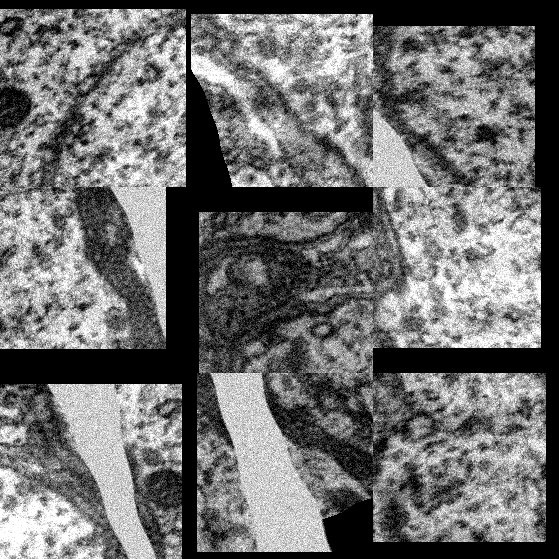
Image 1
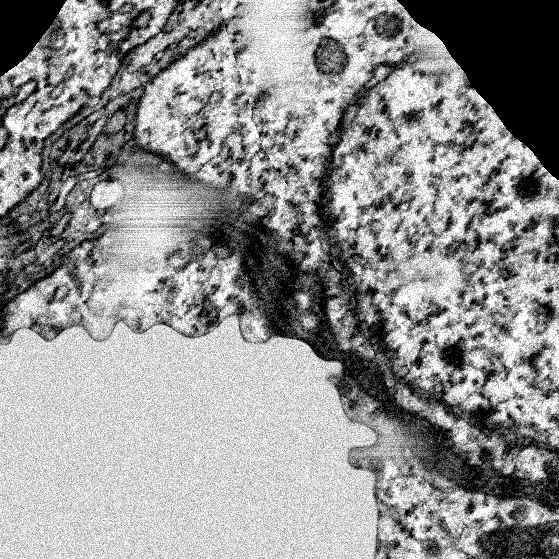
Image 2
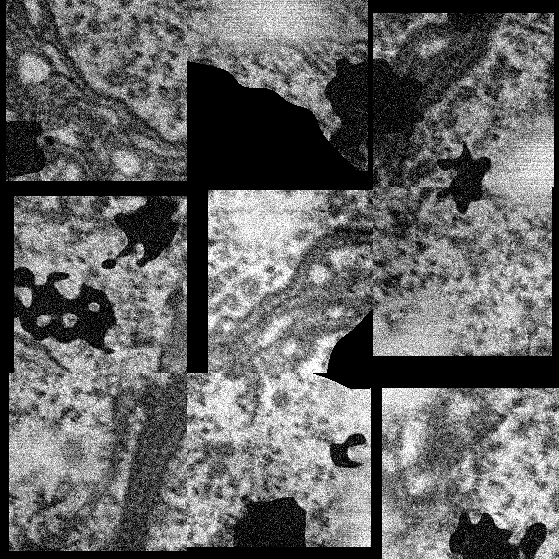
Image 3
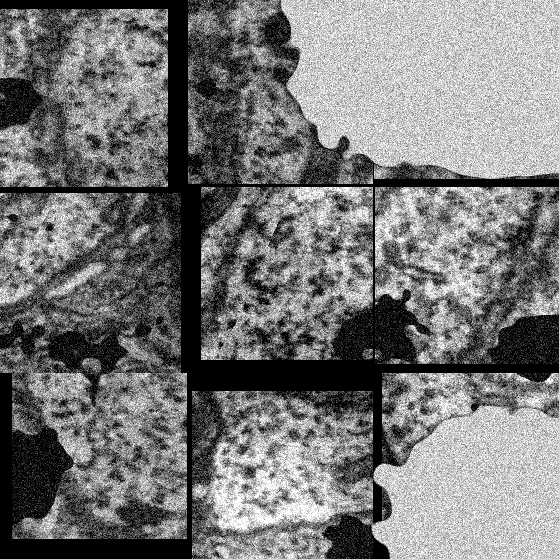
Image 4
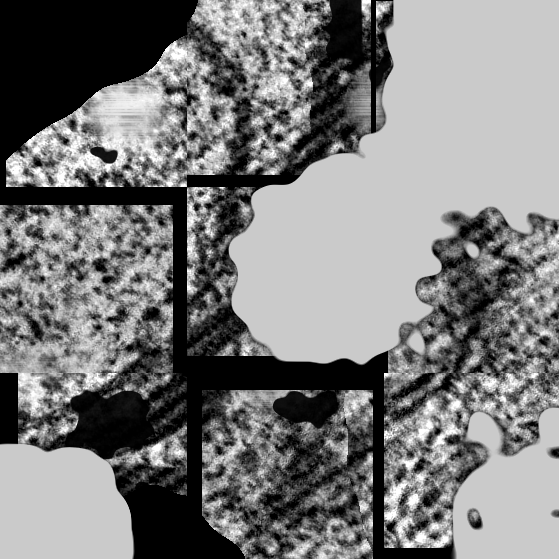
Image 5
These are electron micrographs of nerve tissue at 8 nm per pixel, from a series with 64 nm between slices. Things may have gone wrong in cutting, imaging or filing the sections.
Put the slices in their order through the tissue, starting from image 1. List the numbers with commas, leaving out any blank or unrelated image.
1, 2, 3, 5, 4

